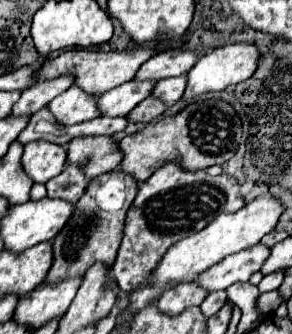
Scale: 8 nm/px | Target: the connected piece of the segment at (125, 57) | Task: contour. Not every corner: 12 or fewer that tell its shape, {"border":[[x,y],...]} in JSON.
{"border":[[154,48],[68,50],[50,58],[40,82],[74,74],[102,96],[136,76]]}

